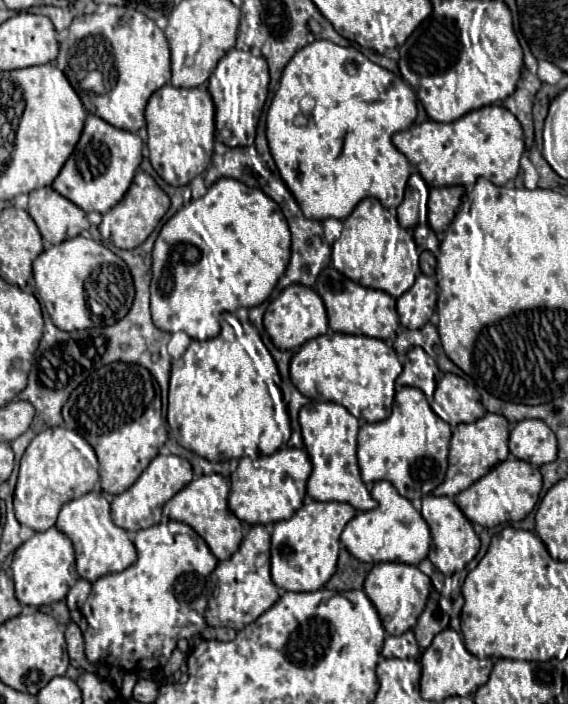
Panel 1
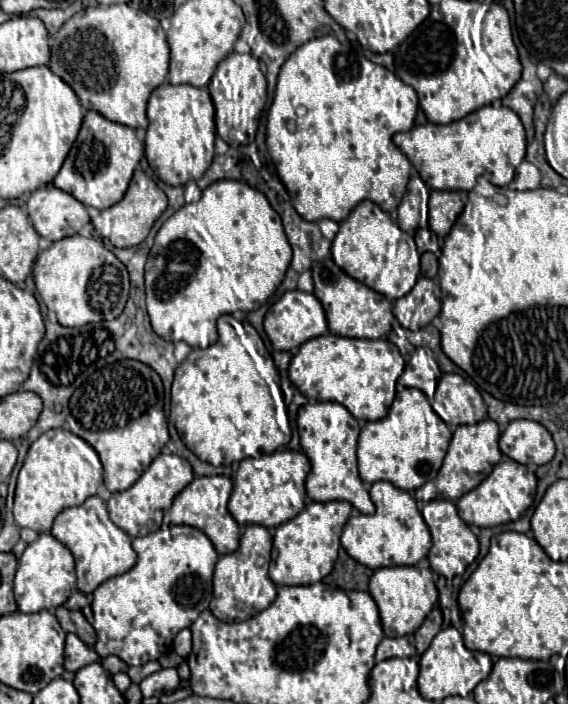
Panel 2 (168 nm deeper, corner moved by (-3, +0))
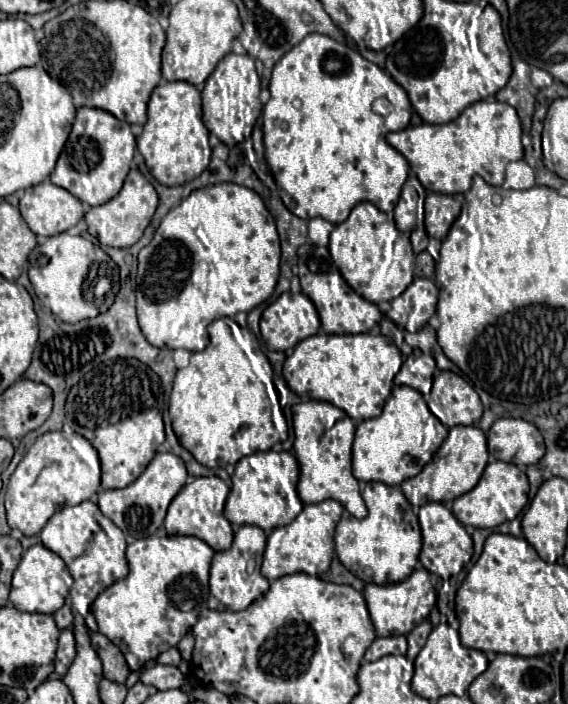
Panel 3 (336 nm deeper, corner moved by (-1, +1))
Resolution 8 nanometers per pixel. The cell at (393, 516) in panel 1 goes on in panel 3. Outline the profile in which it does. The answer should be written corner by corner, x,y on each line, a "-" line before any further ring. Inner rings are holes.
374,481
366,485
362,497
368,505
368,515
364,519
354,519
350,515
340,519
334,537
336,555
356,577
366,583
376,581
382,585
402,581
408,577
408,573
414,571
422,549
418,517
400,487
390,487

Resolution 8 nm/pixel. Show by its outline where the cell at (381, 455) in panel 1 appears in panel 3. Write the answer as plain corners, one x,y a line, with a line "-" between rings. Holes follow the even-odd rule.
394,387
380,417
360,421
352,445
352,469
358,481
380,481
386,485
400,485
408,477
416,477
436,449
446,441
448,427
432,415
420,391
412,387

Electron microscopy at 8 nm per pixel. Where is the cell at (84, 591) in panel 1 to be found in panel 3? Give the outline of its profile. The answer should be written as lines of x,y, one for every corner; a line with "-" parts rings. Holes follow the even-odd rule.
66,603
62,609
58,609
58,611
54,613
54,619
56,619
56,625
58,625
60,629
68,629
68,627
72,627
72,623
74,623
72,607

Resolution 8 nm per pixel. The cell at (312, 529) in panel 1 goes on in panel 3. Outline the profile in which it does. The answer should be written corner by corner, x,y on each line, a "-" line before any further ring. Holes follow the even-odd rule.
334,499
304,505
302,513
292,523
274,529
272,535
268,537
264,563
262,563
262,575
274,581
292,573
308,573
308,575
326,573
334,557
334,529
342,513
344,513
344,507

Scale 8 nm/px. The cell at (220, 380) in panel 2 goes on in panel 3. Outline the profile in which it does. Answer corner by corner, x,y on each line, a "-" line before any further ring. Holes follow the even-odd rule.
225,317
210,323
208,333
208,347
192,353
188,367
176,373
169,414
176,437
198,463
206,467
226,467
246,455
272,449
284,442
288,438
288,424
293,422
291,408
300,399
282,376
274,374
258,339
248,328

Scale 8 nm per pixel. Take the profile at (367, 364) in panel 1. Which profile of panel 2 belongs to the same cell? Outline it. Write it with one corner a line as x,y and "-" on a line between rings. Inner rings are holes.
322,334
300,346
298,354
290,362
288,376
292,384
312,402
322,402
322,400
338,402
346,406
356,420
380,420
386,416
386,410
390,408
390,402
394,400
394,386
402,370
404,370
404,358
398,352
396,344
388,340
382,340
382,338
358,340
358,338
344,338
336,334

